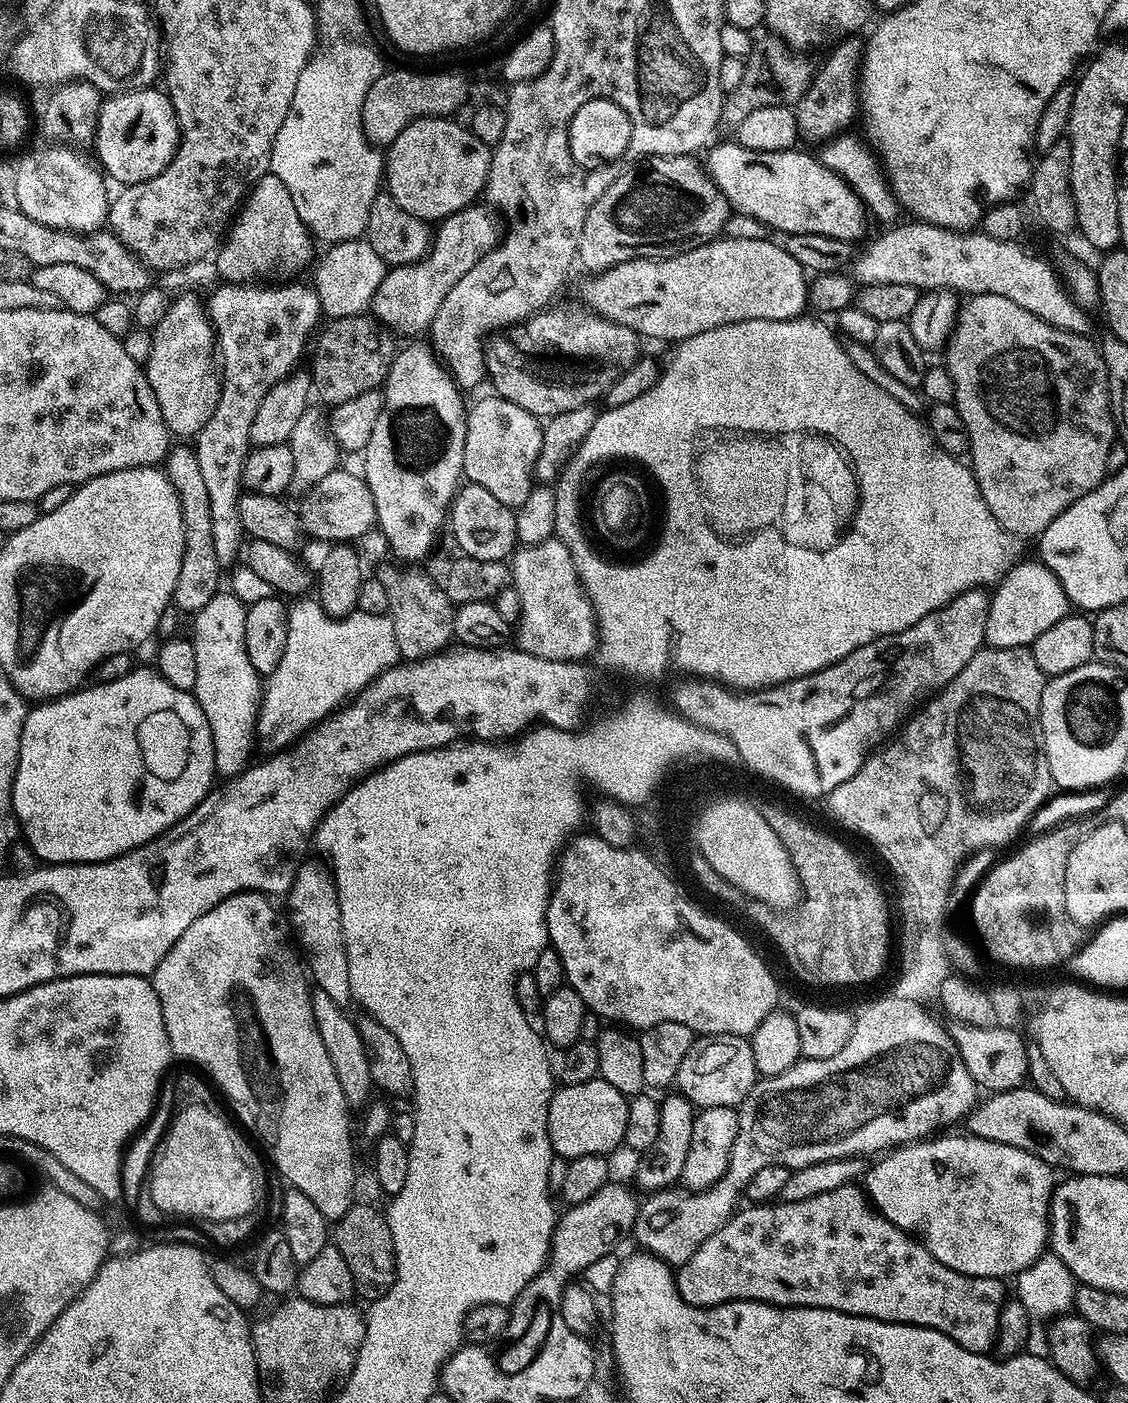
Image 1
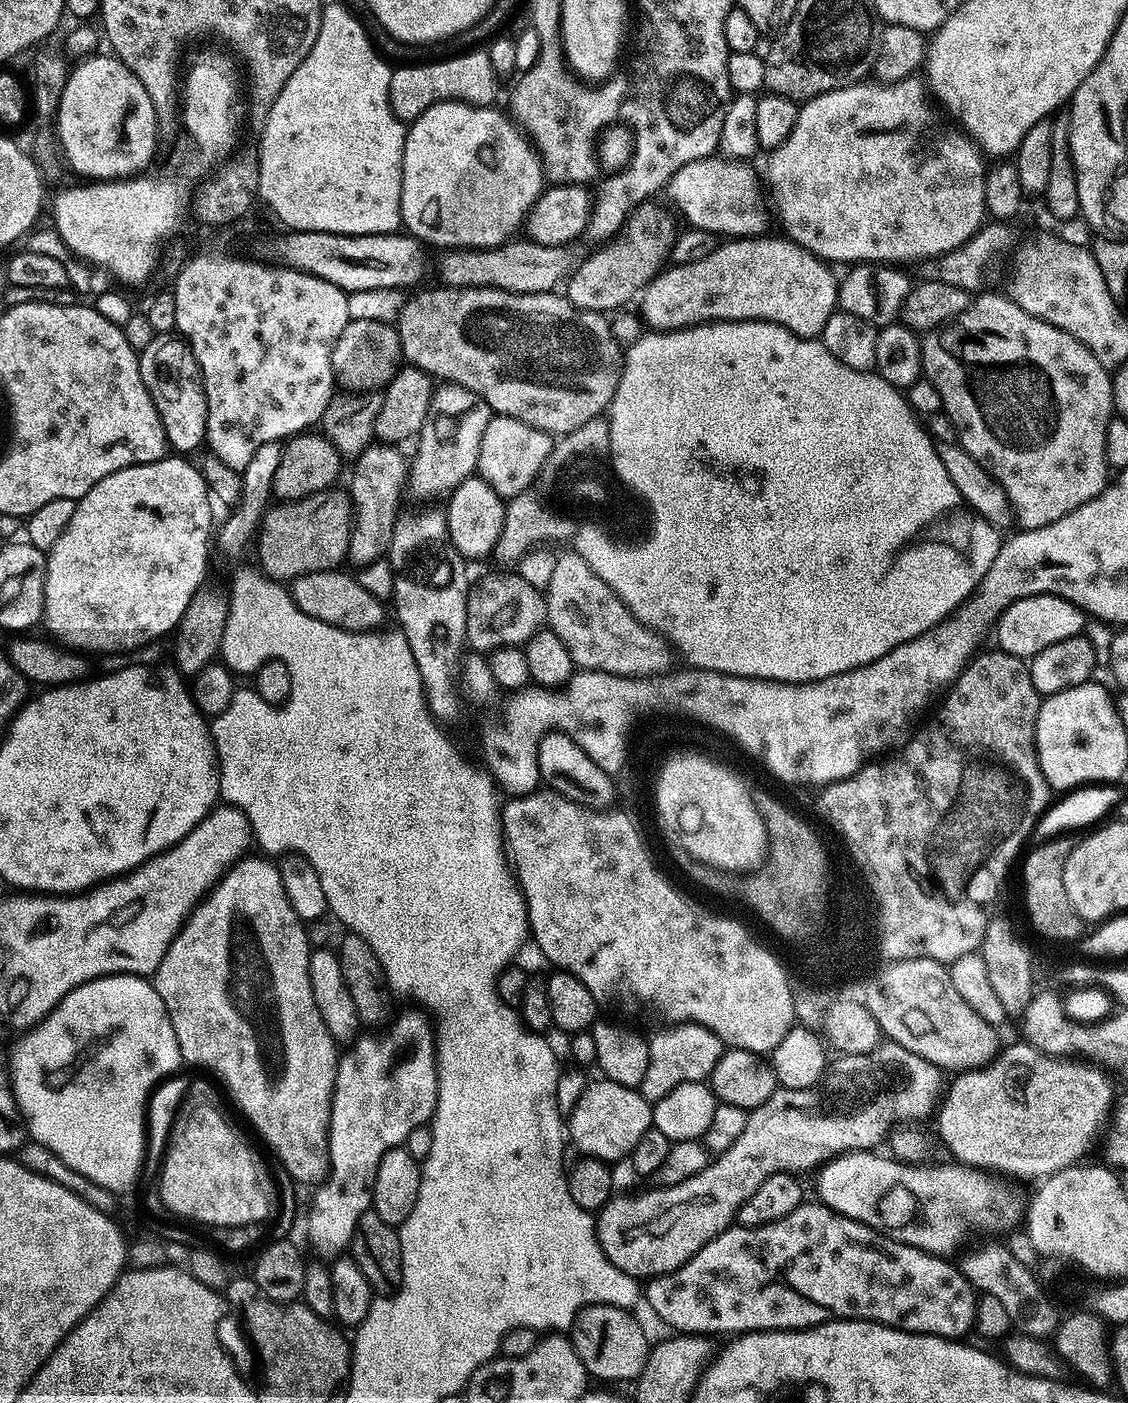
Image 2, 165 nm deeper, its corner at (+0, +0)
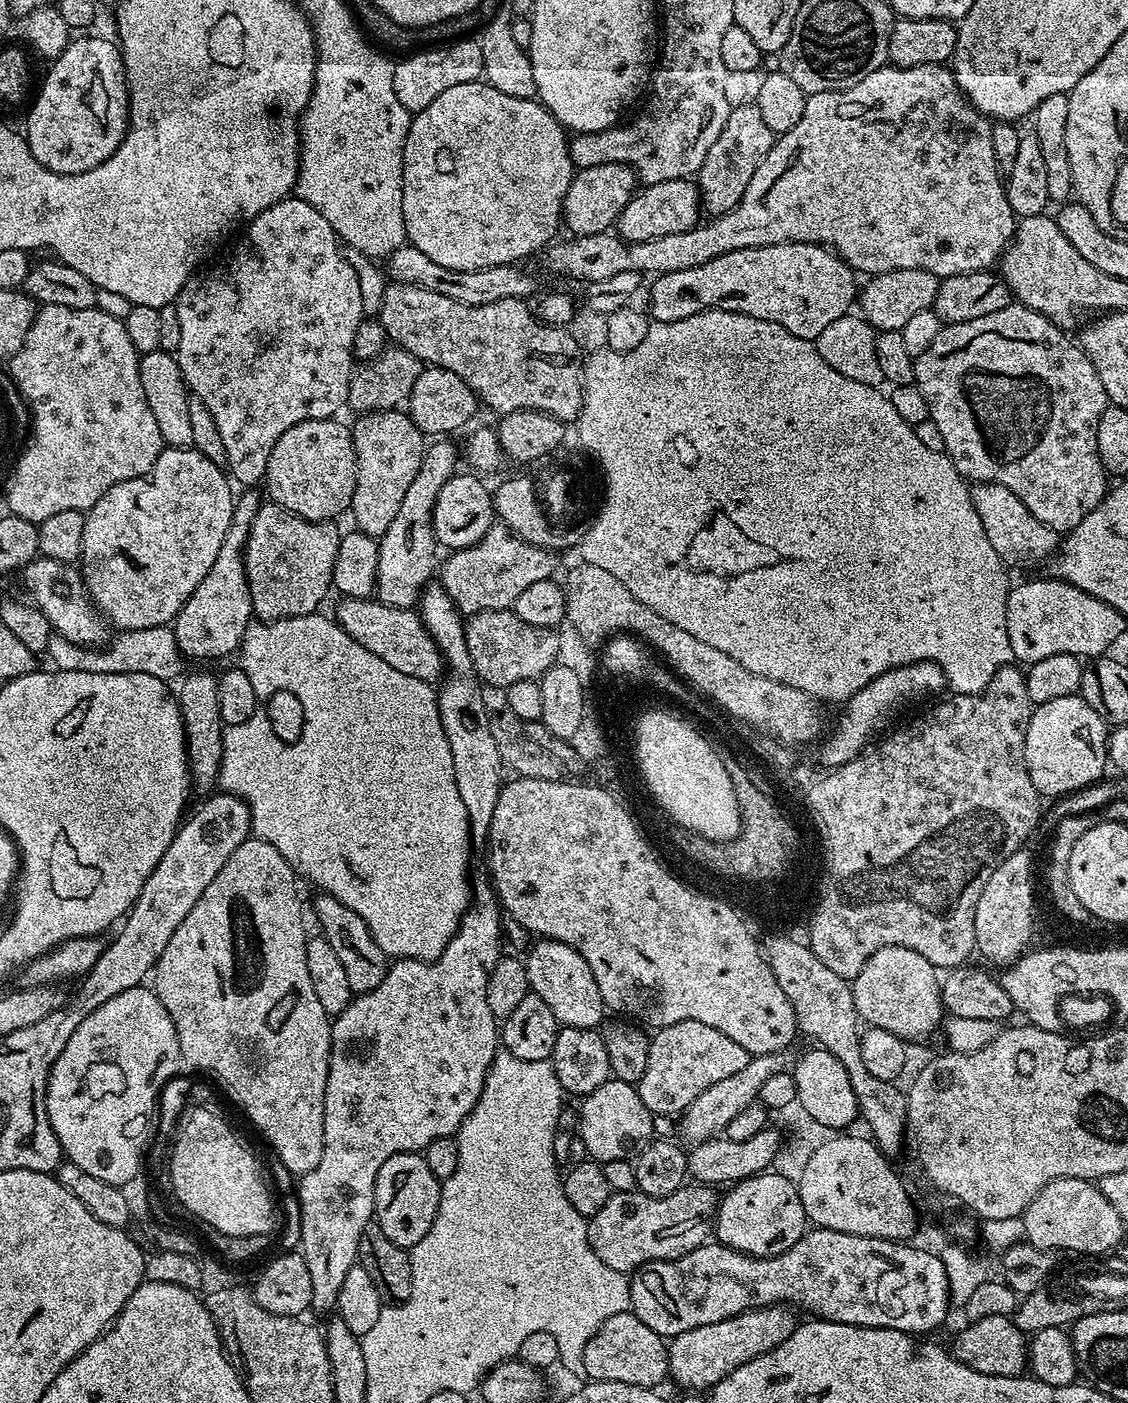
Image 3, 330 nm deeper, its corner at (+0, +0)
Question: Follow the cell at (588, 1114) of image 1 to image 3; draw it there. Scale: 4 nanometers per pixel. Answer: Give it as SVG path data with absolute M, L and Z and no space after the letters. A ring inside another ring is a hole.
M609 1078L588 1094L578 1104L578 1137L585 1143L585 1150L597 1162L624 1160L636 1153L653 1139L654 1114L636 1093L636 1084Z

